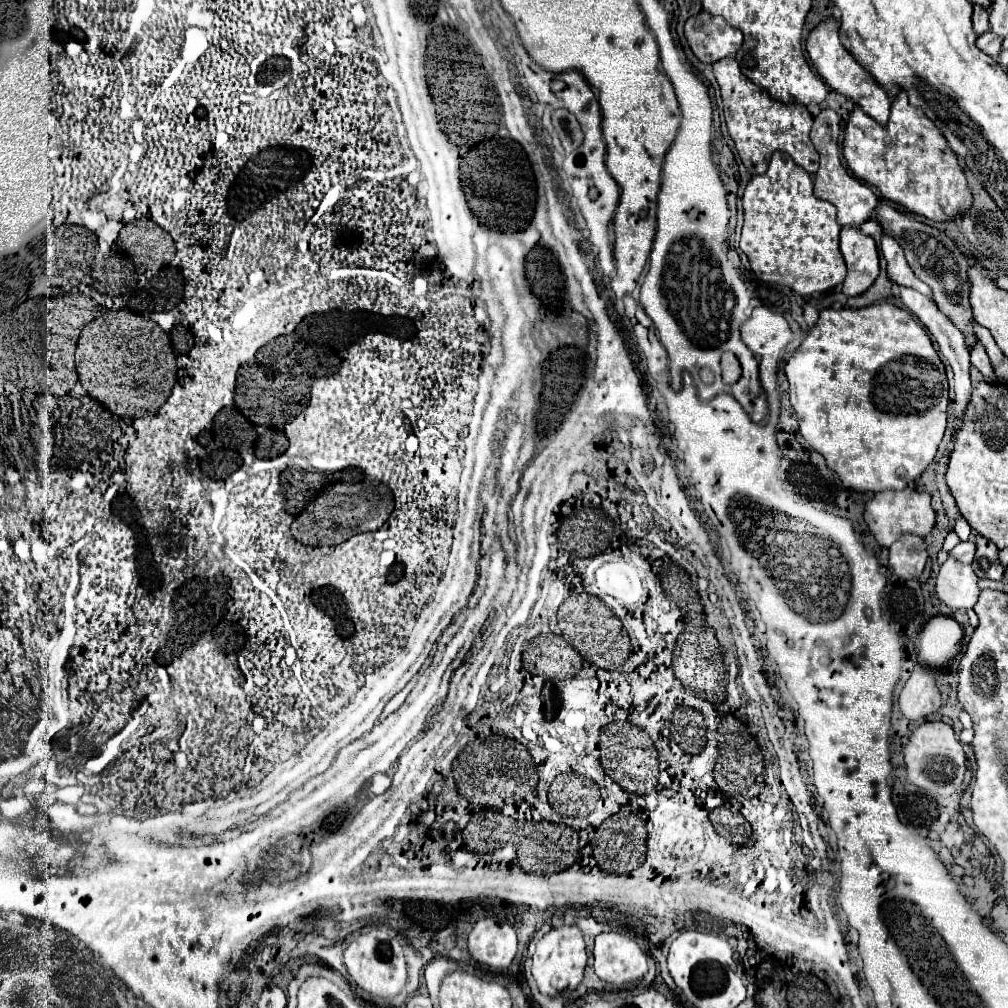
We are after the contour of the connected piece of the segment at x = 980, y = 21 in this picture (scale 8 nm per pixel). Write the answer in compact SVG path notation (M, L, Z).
M974 5L974 15L972 15L972 23L974 23L974 31L978 35L986 33L990 29L990 21L988 21L988 11L980 5Z

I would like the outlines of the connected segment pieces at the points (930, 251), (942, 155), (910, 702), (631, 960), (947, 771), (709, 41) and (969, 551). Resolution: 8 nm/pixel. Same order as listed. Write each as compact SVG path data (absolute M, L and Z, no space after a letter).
M878 203L878 207L872 213L872 219L876 219L882 227L882 233L894 237L900 247L904 249L906 261L914 275L922 279L934 293L934 303L938 309L948 315L948 319L958 327L958 331L964 335L964 343L968 349L974 349L978 345L978 337L972 329L974 315L972 315L972 305L970 305L970 283L968 279L968 257L956 247L956 243L942 231L916 221L914 215L898 211L886 203Z
M900 93L900 97L892 101L888 125L890 127L886 129L880 127L874 119L870 119L864 111L860 111L860 107L854 107L854 111L850 113L842 155L846 159L846 165L852 169L854 177L858 177L868 185L874 185L888 201L894 201L906 207L906 211L926 217L930 221L950 221L956 215L964 215L972 207L972 193L966 185L964 171L958 165L958 157L948 147L946 139L940 135L940 129L932 125L932 121L918 107L912 107L904 93Z
M922 667L912 671L908 681L904 683L900 697L898 697L900 711L910 721L924 719L930 713L936 713L940 709L940 691L936 687L934 675L930 669Z
M600 933L592 953L596 975L614 985L642 979L648 971L640 945L620 933Z
M930 721L916 727L904 747L904 761L906 761L906 773L908 781L916 787L928 789L936 795L948 797L962 789L964 771L966 771L966 757L962 743L954 735L954 729L944 721Z
M700 11L686 21L684 35L702 63L716 63L724 57L734 57L742 45L742 33L736 27L730 27L722 17L706 11Z
M966 541L966 543L958 543L952 551L950 551L956 559L960 559L962 563L972 563L974 553L976 553L976 543L974 541Z

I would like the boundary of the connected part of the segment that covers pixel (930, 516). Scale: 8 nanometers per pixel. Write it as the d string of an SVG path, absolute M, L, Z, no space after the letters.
M908 487L902 489L902 491L886 489L886 491L876 493L866 503L864 521L868 523L868 527L874 533L876 541L884 547L890 547L892 541L896 541L902 533L914 533L914 535L926 537L932 531L934 523L936 523L936 513L930 505L930 495L928 493L920 493L920 491L914 491L914 489L910 491Z

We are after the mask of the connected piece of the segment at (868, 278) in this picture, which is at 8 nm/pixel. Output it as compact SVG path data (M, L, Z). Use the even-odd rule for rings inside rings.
M842 227L840 231L840 251L848 267L844 279L846 295L864 293L878 277L878 249L872 237L864 235L858 227Z

